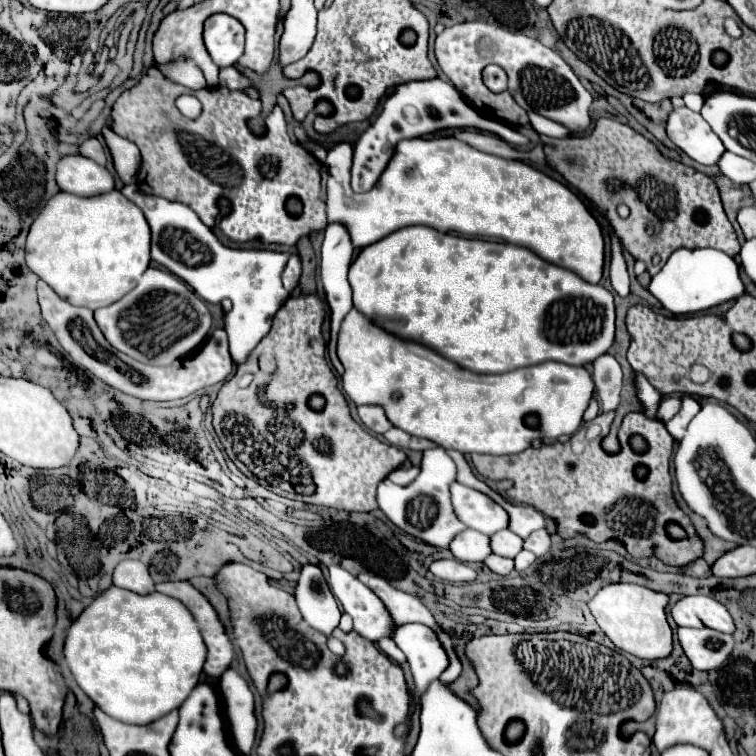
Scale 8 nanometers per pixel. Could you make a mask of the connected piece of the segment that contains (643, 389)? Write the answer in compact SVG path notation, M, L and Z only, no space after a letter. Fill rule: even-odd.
M635 373L635 395L643 407L643 415L649 419L655 419L655 413L663 395L641 373Z

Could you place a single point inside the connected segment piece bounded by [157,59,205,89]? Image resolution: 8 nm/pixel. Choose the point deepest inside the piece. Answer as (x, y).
(181, 72)

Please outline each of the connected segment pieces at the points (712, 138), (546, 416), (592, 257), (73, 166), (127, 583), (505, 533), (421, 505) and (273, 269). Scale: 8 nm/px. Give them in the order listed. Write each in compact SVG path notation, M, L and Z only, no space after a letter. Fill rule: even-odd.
M687 107L675 109L669 115L667 135L681 151L703 165L715 165L725 153L721 139L713 133L709 123Z
M355 307L341 323L337 355L345 367L343 389L355 405L379 405L385 409L387 419L405 433L429 439L445 449L455 449L461 453L513 455L527 449L533 439L557 439L559 435L573 435L581 425L583 413L595 389L593 379L585 367L569 367L557 361L545 361L541 365L531 365L501 375L473 373L421 343L399 339L397 335L387 333ZM527 415L539 417L537 429L525 425Z
M417 137L403 139L377 185L357 195L343 175L339 175L339 167L347 165L347 153L351 153L349 143L337 143L327 151L327 219L329 223L345 223L355 247L367 247L409 225L427 225L443 233L457 231L463 235L499 237L531 249L549 263L575 271L589 283L601 281L605 263L601 225L567 185L543 171L523 161L477 151L451 137Z
M69 155L59 161L57 183L65 193L75 193L79 197L103 195L115 189L115 177L107 167L83 155Z
M137 559L121 561L115 567L113 585L121 587L121 589L135 591L139 595L147 595L147 593L153 593L155 591L155 583L153 583L153 579L149 575L147 565L141 563L141 561L137 561Z
M503 529L491 537L491 549L501 557L515 557L523 549L523 539L509 529Z
M439 457L423 459L421 473L411 485L401 487L401 485L391 483L389 479L379 483L379 489L377 489L379 509L405 533L409 533L429 545L435 545L435 547L449 547L449 543L455 539L455 535L459 535L461 531L467 529L457 519L453 505L451 505L451 495L449 495L451 481L455 481L455 471L443 471Z
M125 185L121 189L121 193L129 201L133 201L143 211L143 215L147 217L147 223L151 227L151 259L153 261L157 261L159 265L167 267L171 273L175 273L177 277L187 281L193 287L193 291L201 299L205 299L207 303L217 305L217 303L221 303L225 299L231 301L231 309L227 311L227 319L223 319L223 323L225 323L225 331L229 335L229 347L231 347L233 361L237 365L245 363L245 359L251 355L251 351L257 347L257 343L269 333L271 317L283 305L283 301L289 297L289 293L281 285L281 271L283 271L283 267L285 267L285 263L289 259L289 253L225 247L223 243L219 243L219 239L213 235L213 231L197 217L197 213L191 211L187 205L175 203L175 201L167 201L163 197L145 195L143 191L137 189L137 185Z

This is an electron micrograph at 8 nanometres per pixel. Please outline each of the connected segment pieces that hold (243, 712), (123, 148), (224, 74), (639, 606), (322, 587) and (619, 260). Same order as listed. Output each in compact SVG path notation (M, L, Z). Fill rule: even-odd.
M227 669L221 675L219 689L225 699L227 719L231 723L235 747L243 755L249 755L249 751L255 745L255 735L257 735L255 697L253 697L247 681L235 669Z
M109 127L103 129L103 137L111 149L111 155L113 155L113 163L115 163L115 169L117 169L117 175L121 177L123 183L131 183L139 171L139 165L141 165L141 153L139 149L119 137L117 133L113 133Z
M225 67L219 71L219 83L229 87L229 89L237 89L237 91L243 91L245 87L251 87L251 81L241 75L235 67Z
M613 583L603 587L591 601L589 609L597 619L597 625L613 641L613 645L625 653L631 653L641 659L663 659L673 651L673 633L667 621L665 607L669 597L665 593L651 591L641 585L631 583Z
M311 563L303 565L301 577L295 589L295 599L303 619L313 629L325 635L331 635L331 631L339 625L341 611L317 565L311 565Z
M611 237L611 285L621 297L629 295L629 273L621 255L621 241L617 237Z

